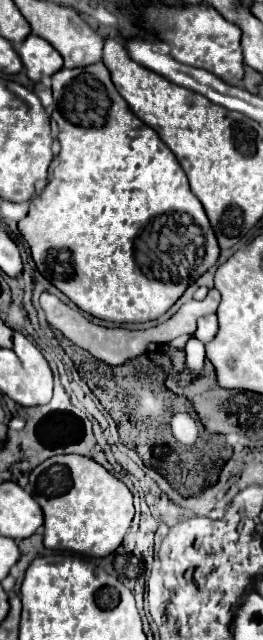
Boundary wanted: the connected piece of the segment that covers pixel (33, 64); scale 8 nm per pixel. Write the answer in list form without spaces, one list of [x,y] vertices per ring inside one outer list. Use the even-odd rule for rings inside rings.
[[[30,34],[16,52],[32,82],[40,82],[42,76],[52,76],[62,68],[62,56],[40,36]]]

